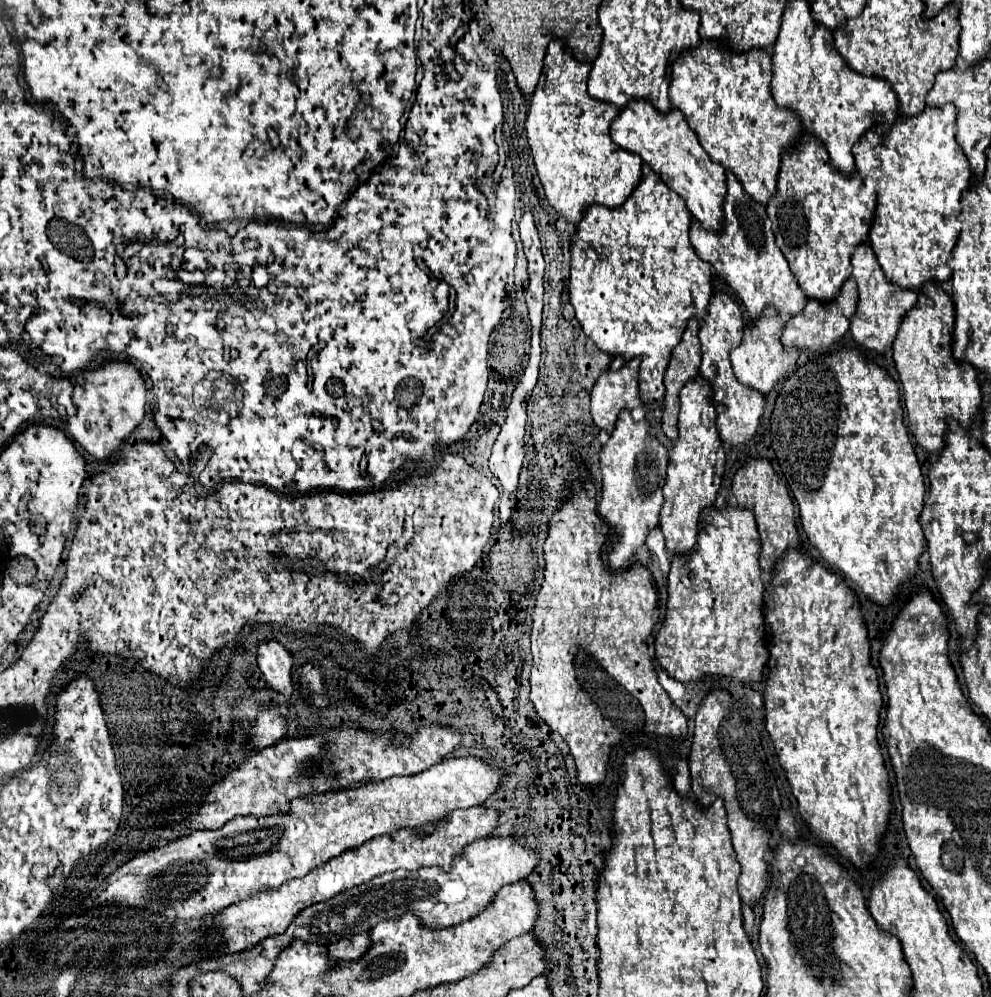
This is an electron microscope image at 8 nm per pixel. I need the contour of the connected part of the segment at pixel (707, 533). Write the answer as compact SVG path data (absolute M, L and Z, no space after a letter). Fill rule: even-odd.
M708 508L706 512L700 514L700 532L698 532L698 542L696 546L686 554L686 556L674 556L672 566L670 566L670 576L668 576L668 610L666 610L666 620L656 636L654 648L656 648L656 660L660 666L668 672L670 678L682 682L682 684L696 684L704 678L710 676L726 676L738 684L756 684L762 680L764 666L768 662L768 642L766 642L766 622L764 622L764 586L762 586L762 570L758 566L760 560L760 536L758 528L754 522L754 514L742 508L724 508L724 510L714 510Z

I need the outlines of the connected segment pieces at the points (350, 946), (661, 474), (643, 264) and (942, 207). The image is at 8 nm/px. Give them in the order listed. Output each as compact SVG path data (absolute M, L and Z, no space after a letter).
M362 932L360 936L354 936L352 940L344 938L336 944L330 944L328 952L336 960L358 960L364 954L364 950L368 948L368 944L370 944L370 934Z
M620 412L608 444L600 452L602 470L602 500L598 506L600 516L614 528L618 542L608 554L610 572L622 572L634 564L638 550L644 546L650 530L658 526L658 512L662 506L662 486L666 480L668 452L648 436L648 422L634 422L630 412Z
M642 166L642 180L638 184L638 188L628 196L628 200L616 208L604 208L604 206L590 206L586 212L584 212L584 218L582 222L578 224L578 232L576 236L572 238L572 270L570 270L570 304L574 306L576 310L576 318L578 322L582 324L584 328L584 334L588 338L594 340L596 348L602 350L602 352L608 352L610 356L616 356L616 358L622 358L622 360L630 360L630 358L642 358L640 360L640 398L642 398L642 404L644 406L654 406L654 408L662 408L662 400L664 400L664 372L666 372L666 366L668 366L668 360L670 360L670 354L672 350L676 348L676 344L682 340L682 332L684 332L684 326L690 318L704 318L708 314L708 304L710 304L710 298L714 296L714 288L712 288L712 270L710 270L710 264L700 260L696 250L692 248L690 244L690 224L692 224L692 214L690 210L686 208L684 200L672 192L662 180L660 176L650 168L650 166Z
M952 104L942 108L926 108L920 116L902 114L886 134L866 132L854 146L856 170L864 178L874 180L878 194L878 206L870 230L872 250L884 270L884 276L904 290L920 290L926 282L940 284L952 276L948 262L952 260L952 248L962 232L960 200L964 190L972 184L970 164L954 140L954 120L956 108Z

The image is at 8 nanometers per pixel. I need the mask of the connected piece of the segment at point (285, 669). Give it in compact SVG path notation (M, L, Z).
M260 642L258 666L268 686L282 696L292 696L292 656L278 642Z

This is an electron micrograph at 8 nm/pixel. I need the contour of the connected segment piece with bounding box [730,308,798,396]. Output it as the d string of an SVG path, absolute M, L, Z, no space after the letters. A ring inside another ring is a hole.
M766 308L762 312L762 316L746 328L742 344L730 354L732 370L734 370L734 376L740 380L740 384L744 384L756 392L762 392L766 396L768 392L774 390L774 386L780 380L784 380L796 368L798 352L796 352L796 348L792 348L792 350L782 348L782 342L780 342L782 330L784 330L784 324L780 322L780 316L772 308Z

